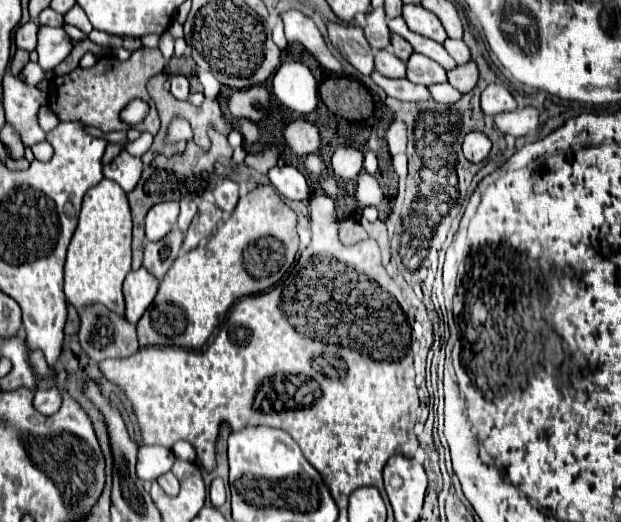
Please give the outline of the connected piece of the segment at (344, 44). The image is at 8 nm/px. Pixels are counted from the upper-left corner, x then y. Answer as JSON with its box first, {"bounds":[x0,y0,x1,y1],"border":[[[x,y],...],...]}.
{"bounds":[328,22,374,76],"border":[[[328,22],[328,34],[330,42],[338,52],[364,76],[370,76],[374,72],[374,56],[372,48],[364,36],[364,30],[358,26],[340,26]]]}

